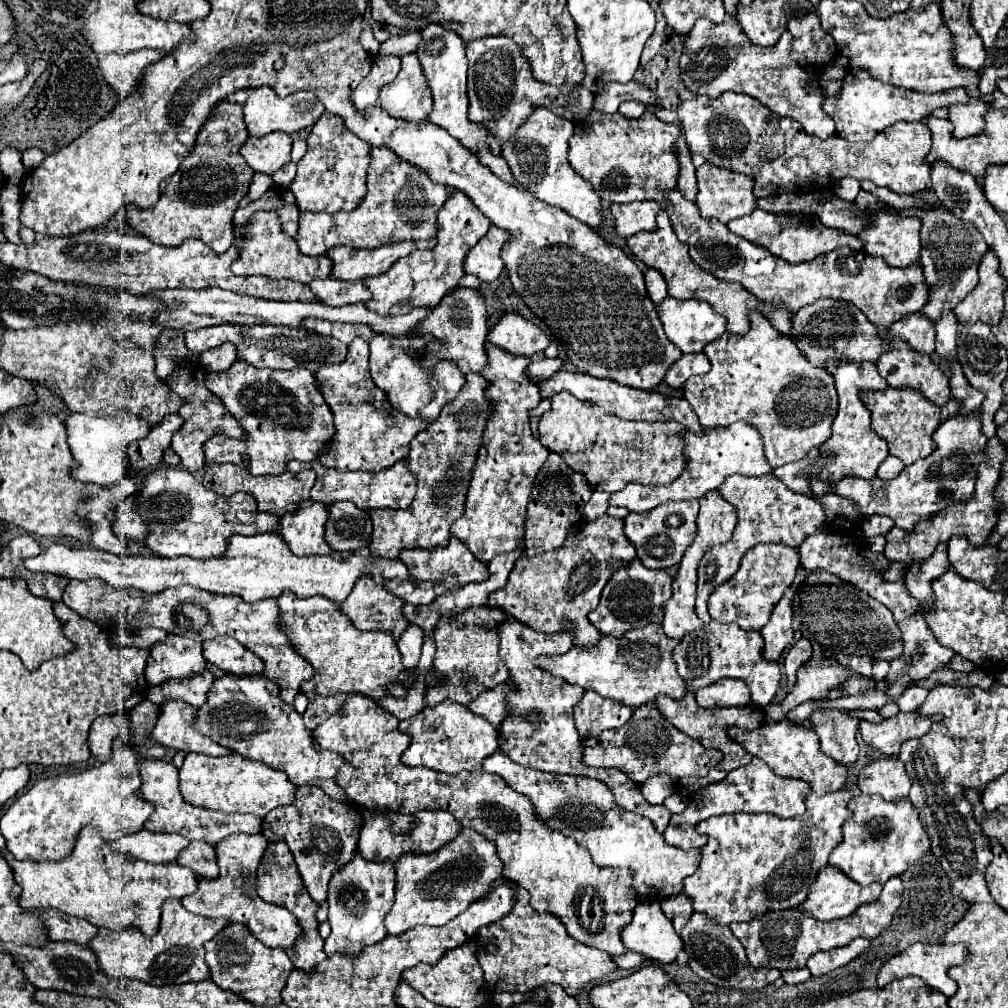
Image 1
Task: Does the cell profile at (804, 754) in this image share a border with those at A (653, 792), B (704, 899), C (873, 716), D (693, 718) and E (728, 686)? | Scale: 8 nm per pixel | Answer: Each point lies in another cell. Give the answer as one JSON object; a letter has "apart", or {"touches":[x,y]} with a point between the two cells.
{"A":"apart","B":{"touches":[828,792]},"C":"apart","D":{"touches":[743,730]},"E":"apart"}

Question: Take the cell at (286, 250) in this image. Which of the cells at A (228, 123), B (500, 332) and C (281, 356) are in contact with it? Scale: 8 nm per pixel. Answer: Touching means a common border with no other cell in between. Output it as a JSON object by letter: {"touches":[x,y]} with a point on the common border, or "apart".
{"A":{"touches":[234,237]},"B":"apart","C":"apart"}

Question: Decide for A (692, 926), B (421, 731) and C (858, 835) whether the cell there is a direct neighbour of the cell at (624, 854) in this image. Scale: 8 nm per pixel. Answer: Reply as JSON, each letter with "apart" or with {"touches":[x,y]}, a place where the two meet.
{"A":"apart","B":{"touches":[486,757]},"C":"apart"}

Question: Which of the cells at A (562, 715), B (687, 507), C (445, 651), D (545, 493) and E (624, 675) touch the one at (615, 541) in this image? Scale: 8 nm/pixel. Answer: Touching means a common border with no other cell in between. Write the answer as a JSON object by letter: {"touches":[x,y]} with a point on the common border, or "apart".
{"A":{"touches":[541,632]},"B":{"touches":[628,538]},"C":{"touches":[494,608]},"D":{"touches":[554,548]},"E":{"touches":[588,646]}}

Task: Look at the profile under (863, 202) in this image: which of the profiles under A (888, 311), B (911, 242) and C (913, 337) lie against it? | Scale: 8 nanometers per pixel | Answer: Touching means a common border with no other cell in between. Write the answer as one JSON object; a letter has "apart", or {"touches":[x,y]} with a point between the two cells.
{"A":{"touches":[925,282]},"B":{"touches":[904,215]},"C":{"touches":[934,329]}}

